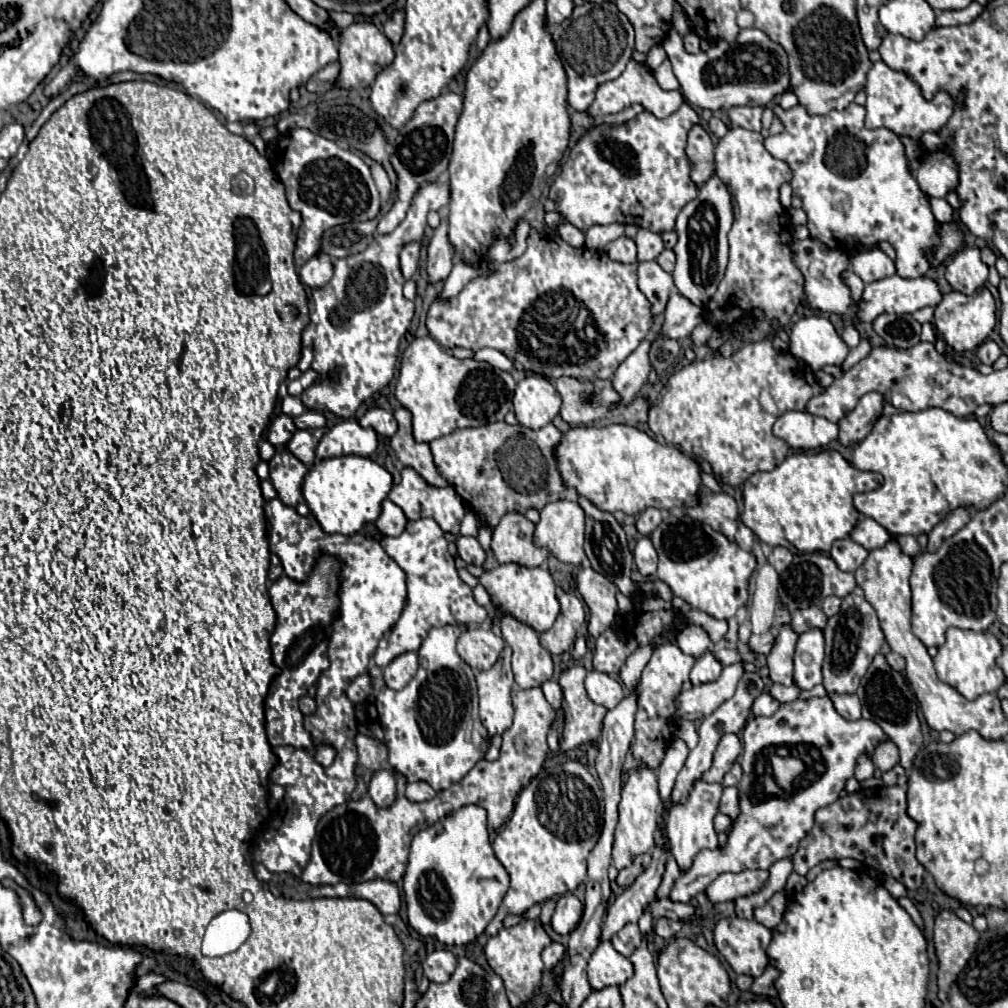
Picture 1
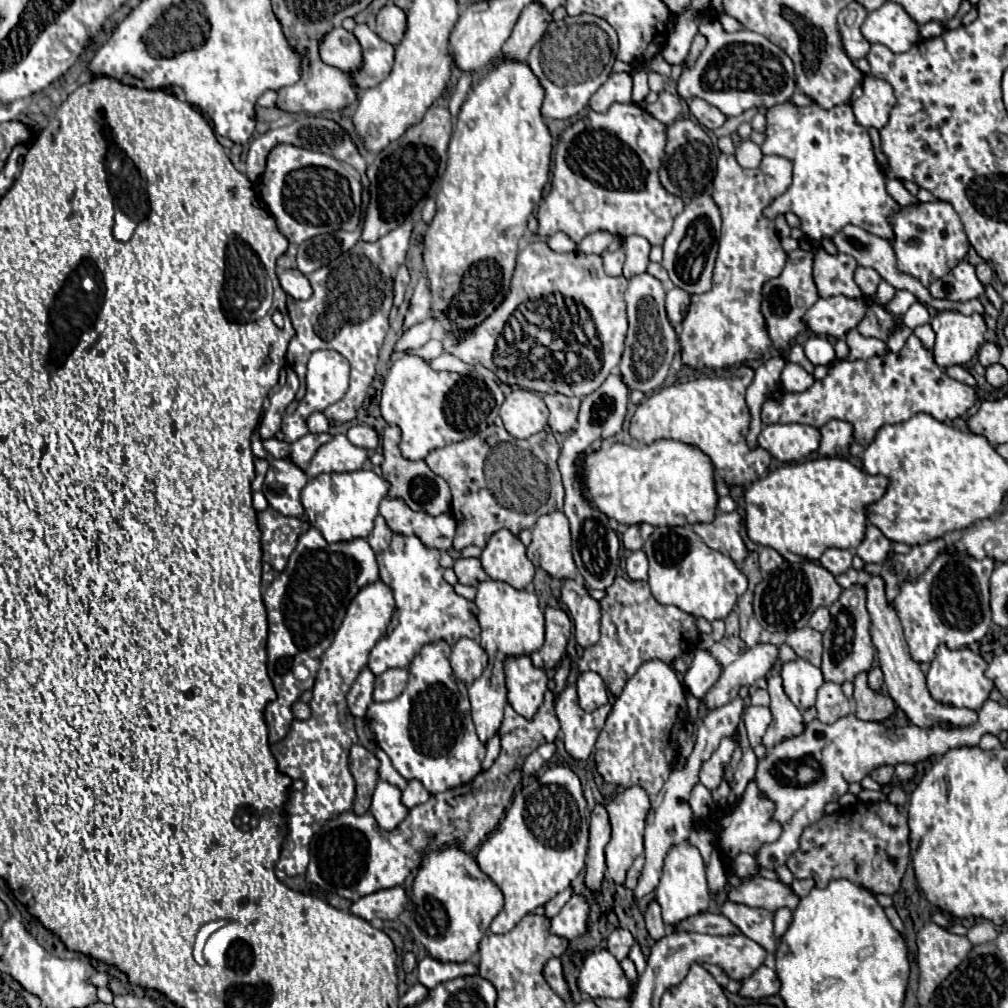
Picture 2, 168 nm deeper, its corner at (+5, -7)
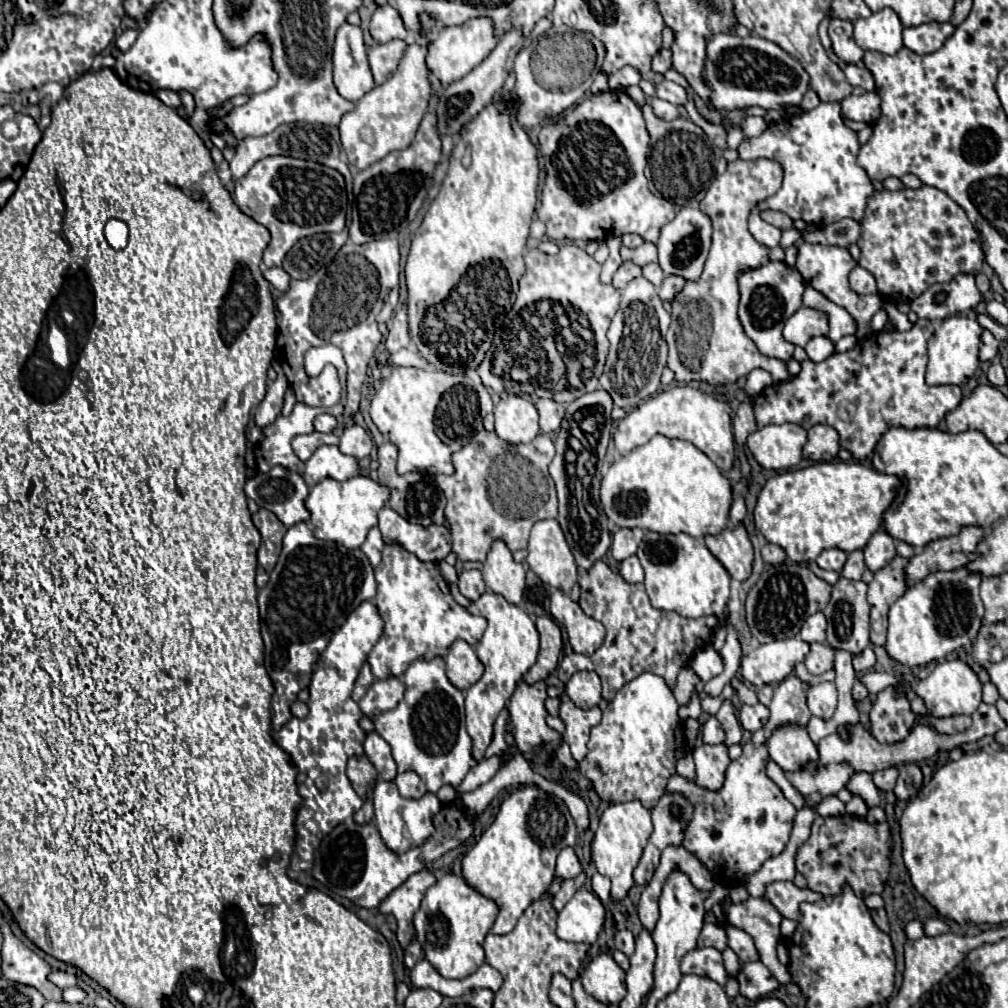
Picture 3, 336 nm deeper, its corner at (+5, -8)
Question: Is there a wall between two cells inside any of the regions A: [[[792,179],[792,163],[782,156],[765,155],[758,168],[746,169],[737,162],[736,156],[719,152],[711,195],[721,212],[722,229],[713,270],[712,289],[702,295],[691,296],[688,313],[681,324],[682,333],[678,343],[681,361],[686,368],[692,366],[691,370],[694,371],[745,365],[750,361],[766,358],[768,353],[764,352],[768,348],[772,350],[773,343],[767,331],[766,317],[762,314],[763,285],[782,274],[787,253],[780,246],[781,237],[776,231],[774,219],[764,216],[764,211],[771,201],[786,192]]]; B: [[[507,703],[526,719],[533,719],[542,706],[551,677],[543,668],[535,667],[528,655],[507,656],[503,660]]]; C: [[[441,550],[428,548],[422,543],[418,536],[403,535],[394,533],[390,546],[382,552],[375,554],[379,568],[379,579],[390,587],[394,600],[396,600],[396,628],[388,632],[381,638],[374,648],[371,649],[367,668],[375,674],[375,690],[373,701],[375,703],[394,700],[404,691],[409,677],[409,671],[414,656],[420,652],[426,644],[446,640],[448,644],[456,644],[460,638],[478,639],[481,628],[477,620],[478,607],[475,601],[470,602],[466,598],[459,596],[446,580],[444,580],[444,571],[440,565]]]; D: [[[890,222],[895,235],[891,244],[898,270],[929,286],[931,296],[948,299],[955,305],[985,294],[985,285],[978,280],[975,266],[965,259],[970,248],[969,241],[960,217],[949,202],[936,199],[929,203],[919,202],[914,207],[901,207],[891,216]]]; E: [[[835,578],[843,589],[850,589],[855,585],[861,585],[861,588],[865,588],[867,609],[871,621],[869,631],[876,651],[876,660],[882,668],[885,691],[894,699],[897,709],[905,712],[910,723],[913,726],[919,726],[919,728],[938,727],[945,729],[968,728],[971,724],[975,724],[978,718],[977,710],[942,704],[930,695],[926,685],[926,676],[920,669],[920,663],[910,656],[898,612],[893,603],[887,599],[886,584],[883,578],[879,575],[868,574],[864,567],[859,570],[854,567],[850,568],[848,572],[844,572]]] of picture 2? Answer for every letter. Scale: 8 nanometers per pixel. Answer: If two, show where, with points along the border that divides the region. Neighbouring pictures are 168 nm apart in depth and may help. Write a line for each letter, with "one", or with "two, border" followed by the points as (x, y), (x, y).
A: one
B: one
C: two, border (406, 669), (404, 667), (389, 667), (375, 676)
D: two, border (964, 259), (962, 258), (929, 286)
E: one

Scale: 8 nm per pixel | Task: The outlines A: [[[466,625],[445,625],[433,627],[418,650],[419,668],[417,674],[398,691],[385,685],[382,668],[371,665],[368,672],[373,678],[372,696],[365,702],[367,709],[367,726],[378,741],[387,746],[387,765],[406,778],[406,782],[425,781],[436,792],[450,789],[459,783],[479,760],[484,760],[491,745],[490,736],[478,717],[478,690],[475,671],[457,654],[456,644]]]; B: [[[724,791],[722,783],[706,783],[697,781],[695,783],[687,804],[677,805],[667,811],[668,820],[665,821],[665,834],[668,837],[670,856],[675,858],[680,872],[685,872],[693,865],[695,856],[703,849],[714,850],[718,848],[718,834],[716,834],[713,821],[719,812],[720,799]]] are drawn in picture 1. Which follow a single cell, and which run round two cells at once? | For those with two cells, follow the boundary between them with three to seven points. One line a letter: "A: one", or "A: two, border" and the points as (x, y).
A: one
B: one

